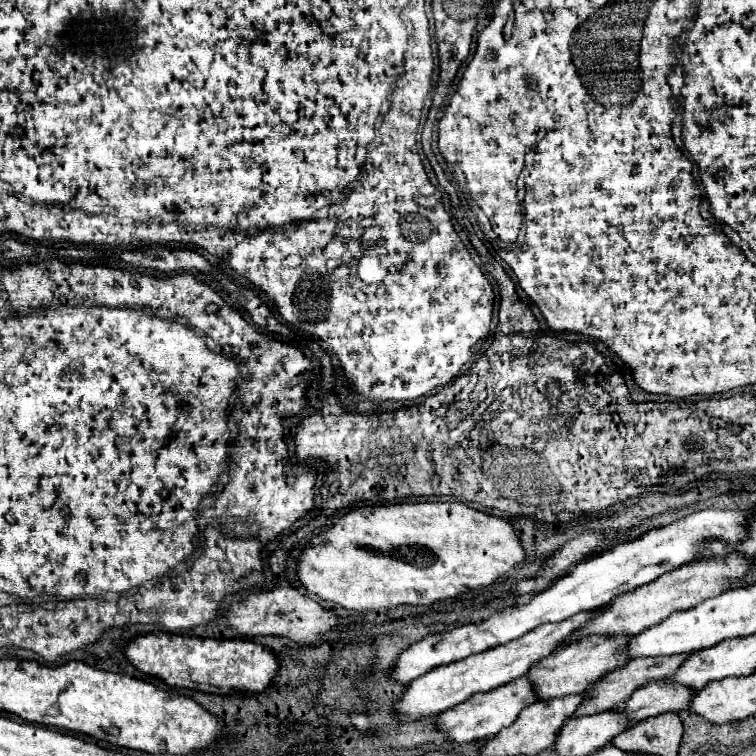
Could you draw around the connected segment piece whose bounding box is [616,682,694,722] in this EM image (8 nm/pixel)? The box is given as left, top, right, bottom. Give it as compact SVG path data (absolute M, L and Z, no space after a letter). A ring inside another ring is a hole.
M648 682L624 702L624 708L616 708L616 712L626 714L634 722L640 722L664 712L684 710L692 694L694 692L688 692L688 688L672 688L672 684Z

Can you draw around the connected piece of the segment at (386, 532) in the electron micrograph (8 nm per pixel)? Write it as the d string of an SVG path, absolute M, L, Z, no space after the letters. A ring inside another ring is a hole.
M406 502L352 508L340 516L334 526L320 533L320 542L302 550L296 558L296 576L310 596L364 612L402 604L428 606L468 588L488 586L524 560L524 550L508 520L470 508L464 502Z

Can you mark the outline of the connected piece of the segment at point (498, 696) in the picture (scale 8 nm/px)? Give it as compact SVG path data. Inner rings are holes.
M516 678L500 688L494 688L484 694L476 694L468 698L464 704L458 704L450 710L444 710L440 716L436 716L436 730L450 738L456 744L468 744L468 742L484 742L486 738L500 732L500 728L506 728L516 720L516 714L520 714L522 708L536 702L534 692L526 678Z

